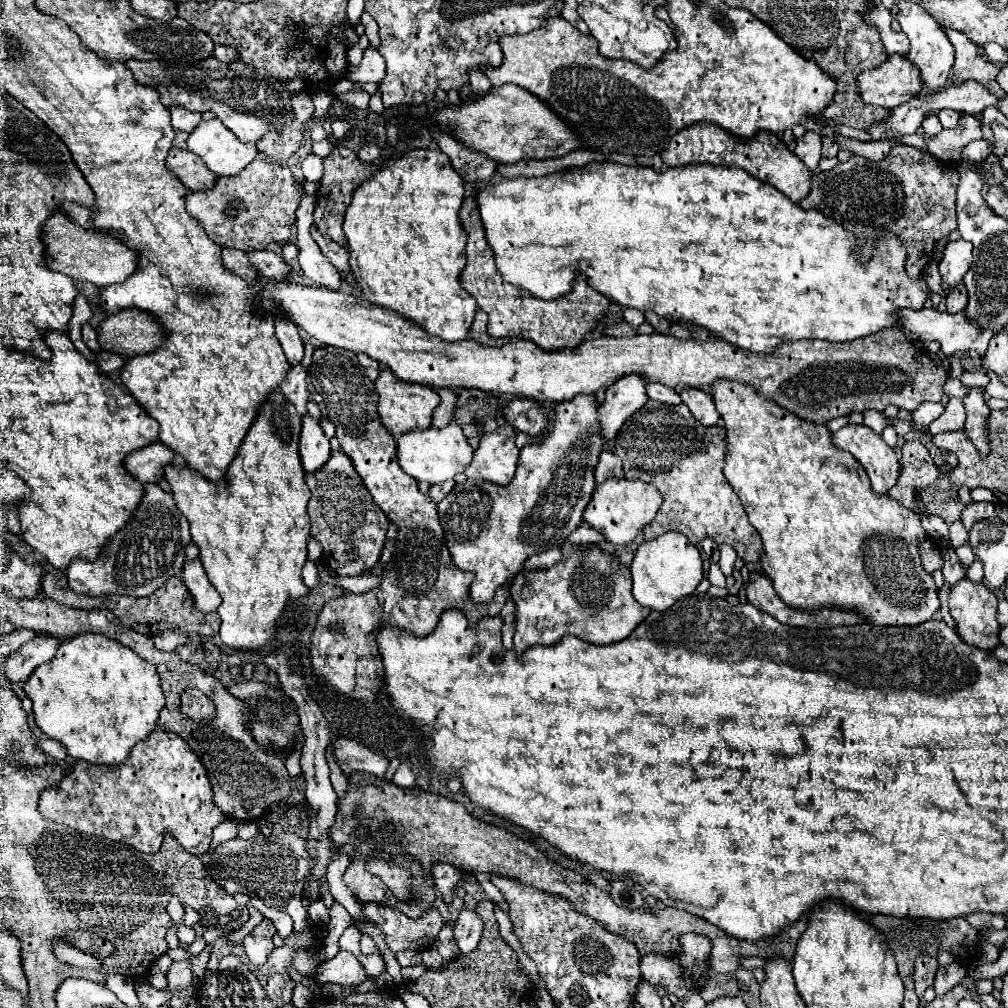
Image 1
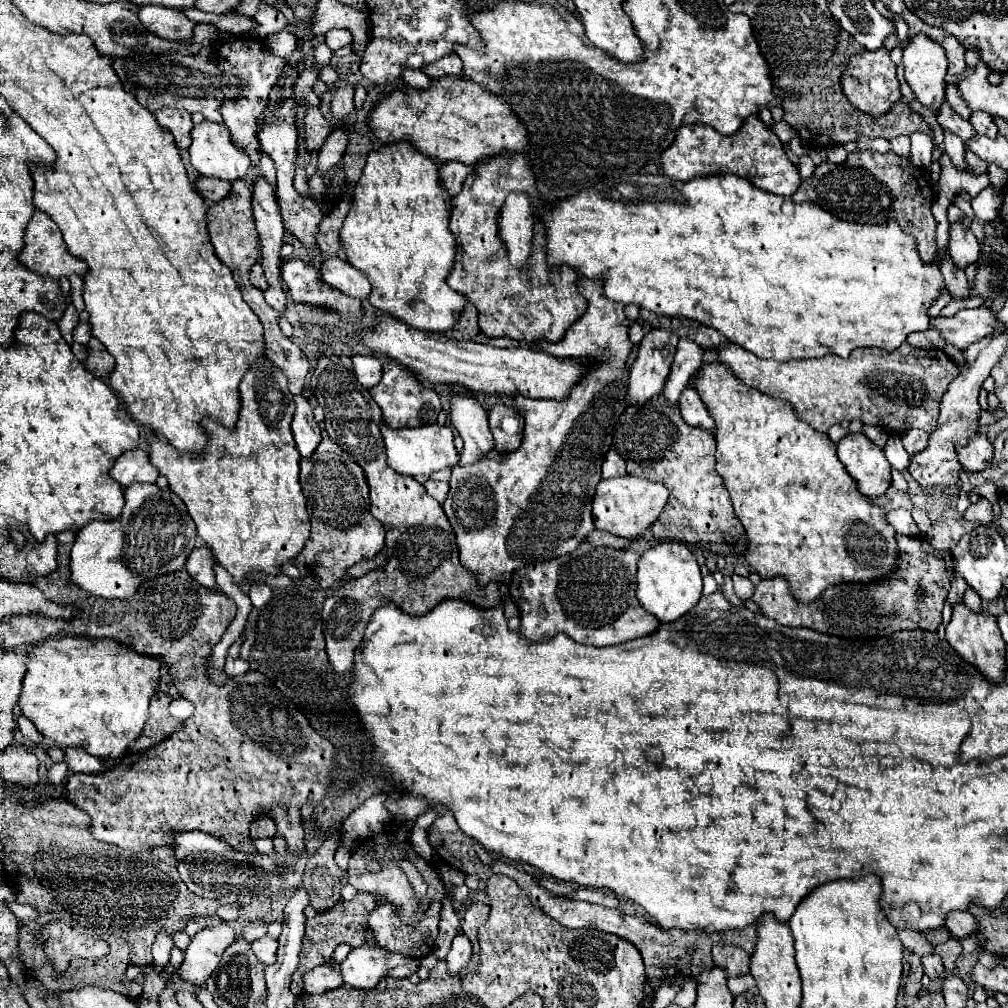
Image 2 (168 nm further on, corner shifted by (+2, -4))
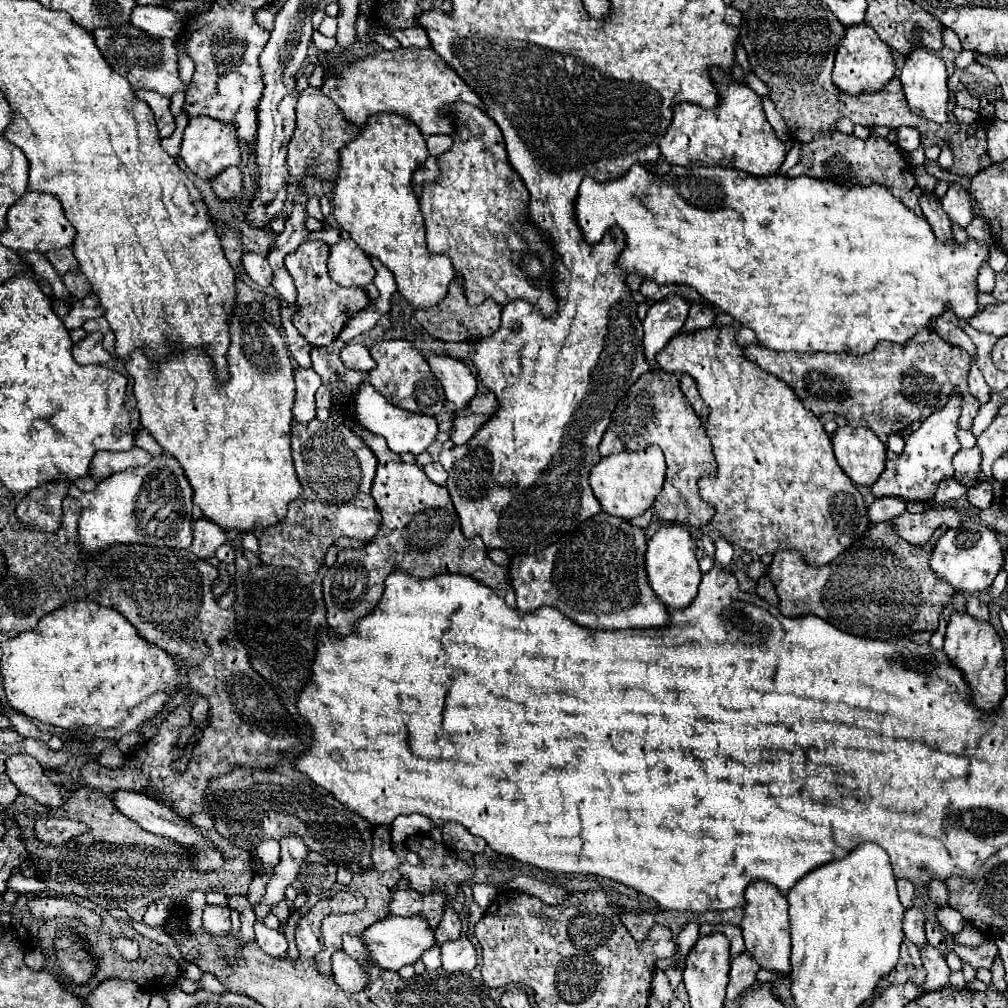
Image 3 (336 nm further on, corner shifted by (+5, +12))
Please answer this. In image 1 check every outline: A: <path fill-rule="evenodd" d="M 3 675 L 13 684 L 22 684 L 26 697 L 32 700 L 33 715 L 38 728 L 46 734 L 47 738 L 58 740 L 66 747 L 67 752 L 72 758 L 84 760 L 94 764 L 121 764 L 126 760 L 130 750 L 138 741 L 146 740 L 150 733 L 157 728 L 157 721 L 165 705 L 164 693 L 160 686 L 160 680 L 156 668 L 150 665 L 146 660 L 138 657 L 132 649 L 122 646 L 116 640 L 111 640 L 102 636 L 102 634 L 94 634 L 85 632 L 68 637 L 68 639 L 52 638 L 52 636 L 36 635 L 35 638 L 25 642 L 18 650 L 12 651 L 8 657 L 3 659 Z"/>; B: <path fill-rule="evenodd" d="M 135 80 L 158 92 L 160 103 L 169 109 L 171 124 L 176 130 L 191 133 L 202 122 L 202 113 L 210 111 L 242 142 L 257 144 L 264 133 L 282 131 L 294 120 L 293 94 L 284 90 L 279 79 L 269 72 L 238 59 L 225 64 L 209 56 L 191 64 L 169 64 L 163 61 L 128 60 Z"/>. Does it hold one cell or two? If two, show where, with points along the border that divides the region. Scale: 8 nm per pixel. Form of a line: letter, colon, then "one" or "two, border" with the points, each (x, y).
A: two, border (61, 639), (51, 660), (40, 664), (21, 683)
B: two, border (168, 108), (177, 105), (185, 107), (190, 111), (199, 111), (201, 113)

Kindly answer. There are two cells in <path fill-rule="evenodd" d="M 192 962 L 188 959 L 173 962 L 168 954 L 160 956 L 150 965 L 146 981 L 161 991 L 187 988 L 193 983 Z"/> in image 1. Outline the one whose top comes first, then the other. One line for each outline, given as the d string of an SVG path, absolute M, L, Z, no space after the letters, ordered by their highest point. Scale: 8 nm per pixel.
M168 954L160 956L154 964L150 965L146 981L156 990L166 991L168 988L167 969L170 969L171 964L172 960Z
M188 959L173 962L167 969L168 991L175 991L191 986L194 980L192 962Z

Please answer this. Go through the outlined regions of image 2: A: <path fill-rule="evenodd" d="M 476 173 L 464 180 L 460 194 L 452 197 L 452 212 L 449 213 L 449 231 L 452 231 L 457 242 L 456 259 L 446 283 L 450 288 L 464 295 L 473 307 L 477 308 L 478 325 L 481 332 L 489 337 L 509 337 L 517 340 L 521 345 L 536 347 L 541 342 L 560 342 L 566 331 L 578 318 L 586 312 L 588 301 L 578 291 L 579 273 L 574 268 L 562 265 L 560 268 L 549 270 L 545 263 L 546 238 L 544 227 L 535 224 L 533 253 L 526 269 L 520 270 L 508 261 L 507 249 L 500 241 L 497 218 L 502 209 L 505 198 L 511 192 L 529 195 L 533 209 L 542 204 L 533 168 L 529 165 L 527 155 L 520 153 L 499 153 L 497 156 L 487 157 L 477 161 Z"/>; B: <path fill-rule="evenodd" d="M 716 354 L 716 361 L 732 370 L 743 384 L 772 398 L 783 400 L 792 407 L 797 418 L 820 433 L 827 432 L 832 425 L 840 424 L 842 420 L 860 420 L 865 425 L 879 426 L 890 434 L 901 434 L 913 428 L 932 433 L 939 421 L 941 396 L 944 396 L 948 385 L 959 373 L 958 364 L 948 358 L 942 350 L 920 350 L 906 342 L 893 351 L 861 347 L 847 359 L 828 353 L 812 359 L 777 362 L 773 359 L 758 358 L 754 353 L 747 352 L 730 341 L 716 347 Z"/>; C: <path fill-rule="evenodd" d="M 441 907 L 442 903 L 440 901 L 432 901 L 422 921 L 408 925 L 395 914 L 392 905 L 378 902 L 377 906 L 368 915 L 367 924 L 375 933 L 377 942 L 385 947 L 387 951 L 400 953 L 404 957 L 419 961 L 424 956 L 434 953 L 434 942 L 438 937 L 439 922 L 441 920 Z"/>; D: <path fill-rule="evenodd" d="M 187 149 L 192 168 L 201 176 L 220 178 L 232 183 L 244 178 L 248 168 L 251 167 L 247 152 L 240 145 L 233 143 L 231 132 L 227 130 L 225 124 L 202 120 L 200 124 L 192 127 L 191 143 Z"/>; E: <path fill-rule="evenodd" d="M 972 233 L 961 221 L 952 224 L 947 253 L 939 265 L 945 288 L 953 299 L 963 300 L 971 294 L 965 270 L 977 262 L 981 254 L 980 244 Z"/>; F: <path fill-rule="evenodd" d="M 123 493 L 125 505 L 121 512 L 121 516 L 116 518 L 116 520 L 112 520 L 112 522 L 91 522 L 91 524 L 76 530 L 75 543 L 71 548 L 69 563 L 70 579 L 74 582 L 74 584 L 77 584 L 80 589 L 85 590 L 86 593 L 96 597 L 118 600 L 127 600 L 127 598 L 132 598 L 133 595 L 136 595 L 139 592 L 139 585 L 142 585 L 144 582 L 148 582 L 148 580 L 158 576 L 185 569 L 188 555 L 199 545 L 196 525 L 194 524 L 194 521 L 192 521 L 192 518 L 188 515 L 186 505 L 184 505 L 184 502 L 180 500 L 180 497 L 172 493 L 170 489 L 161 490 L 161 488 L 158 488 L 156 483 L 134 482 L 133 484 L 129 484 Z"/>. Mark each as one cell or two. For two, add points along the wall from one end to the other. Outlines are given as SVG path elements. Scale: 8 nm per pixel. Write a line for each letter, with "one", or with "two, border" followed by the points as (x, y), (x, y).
A: one
B: one
C: one
D: one
E: two, border (947, 252), (951, 262), (956, 267), (964, 270)
F: one

